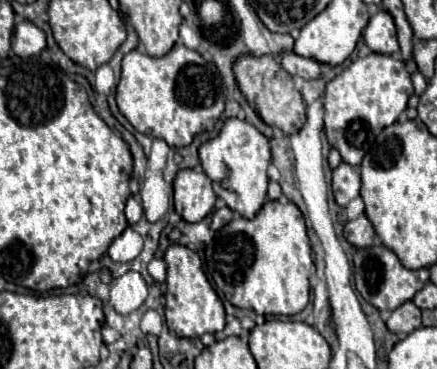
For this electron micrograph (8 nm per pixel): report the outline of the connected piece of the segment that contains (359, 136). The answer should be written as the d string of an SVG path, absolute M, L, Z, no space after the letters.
M370 52L368 56L356 58L346 70L334 76L324 90L324 132L330 146L340 152L346 164L354 168L360 166L378 132L398 120L412 94L410 74L398 56Z

